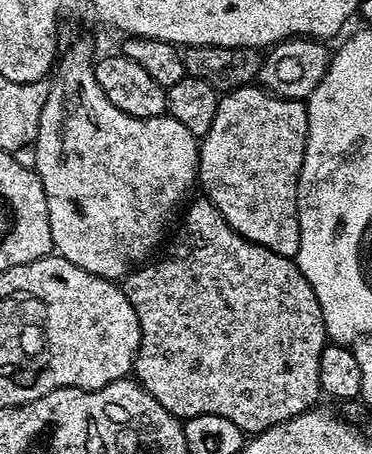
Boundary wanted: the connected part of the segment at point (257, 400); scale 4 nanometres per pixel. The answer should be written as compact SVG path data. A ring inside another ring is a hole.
M199 196L199 199L193 202L186 207L188 210L183 218L183 227L180 228L179 235L171 242L171 258L140 265L125 279L125 293L129 304L133 304L133 312L137 312L137 320L141 328L141 340L135 357L133 378L145 392L149 392L149 396L153 396L153 400L157 400L157 404L161 404L161 408L169 411L174 418L186 420L193 416L205 416L206 414L225 416L225 420L233 420L233 424L237 424L237 428L241 428L244 435L254 436L262 430L268 430L277 424L288 422L290 418L304 414L318 403L315 402L318 398L321 398L319 389L321 352L329 342L327 329L323 323L323 313L317 304L317 296L313 288L292 259L267 250L264 246L249 241L248 238L242 238L206 196Z

